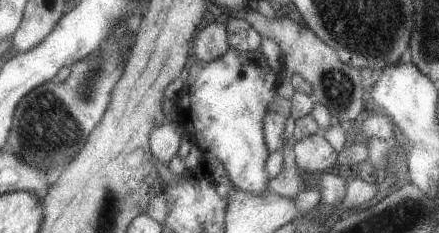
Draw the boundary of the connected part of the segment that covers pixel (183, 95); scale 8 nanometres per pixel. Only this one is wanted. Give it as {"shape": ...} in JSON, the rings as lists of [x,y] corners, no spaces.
{"shape":[[[229,48],[221,57],[210,62],[197,61],[190,65],[188,77],[180,85],[175,98],[178,121],[184,125],[186,136],[200,151],[215,158],[224,167],[226,178],[240,191],[260,195],[268,191],[267,173],[264,162],[267,151],[262,131],[262,121],[268,105],[276,99],[278,77],[268,67],[260,48],[250,52],[240,52]]]}

